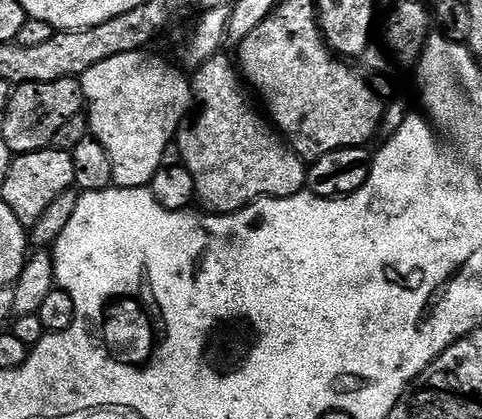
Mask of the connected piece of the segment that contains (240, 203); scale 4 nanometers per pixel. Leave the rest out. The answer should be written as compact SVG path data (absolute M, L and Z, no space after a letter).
M225 54L212 56L192 73L191 87L191 111L178 127L175 143L181 164L195 182L196 199L199 204L201 200L202 209L213 214L237 212L255 200L287 198L306 187L306 161L257 117L245 97L246 89L234 61L232 64Z

